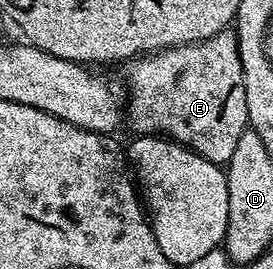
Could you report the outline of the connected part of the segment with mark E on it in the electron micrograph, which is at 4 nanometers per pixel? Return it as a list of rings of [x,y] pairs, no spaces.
[[[230,29],[223,30],[217,36],[209,36],[209,40],[132,58],[126,66],[125,122],[135,129],[136,135],[169,138],[210,162],[226,164],[231,161],[233,151],[237,149],[237,140],[241,140],[249,127],[245,112],[245,76],[241,72],[237,40]]]

